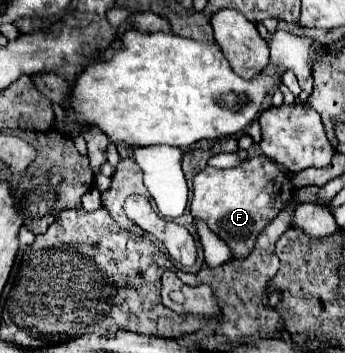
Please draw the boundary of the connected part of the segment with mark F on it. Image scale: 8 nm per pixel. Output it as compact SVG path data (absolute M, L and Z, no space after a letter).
M265 155L251 157L233 169L205 167L193 179L193 199L189 205L191 215L203 219L209 229L227 243L235 259L243 259L255 247L257 235L265 225L291 203L291 183L281 171L281 185L277 185L277 175L279 169L269 163Z

